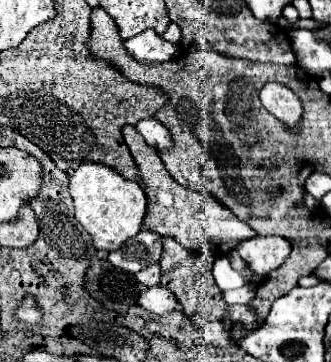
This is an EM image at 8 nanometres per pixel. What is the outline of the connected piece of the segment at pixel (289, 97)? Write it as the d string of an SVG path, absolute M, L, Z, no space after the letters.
M269 82L263 86L261 104L289 128L295 128L301 120L301 100L287 86L281 86L277 82Z

